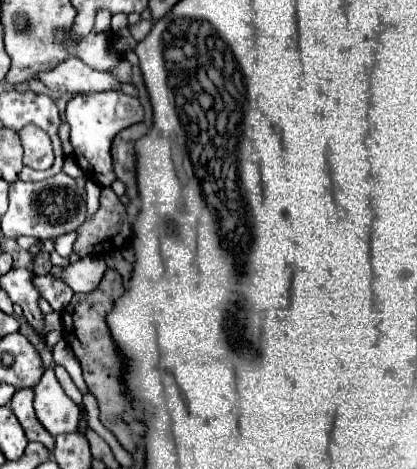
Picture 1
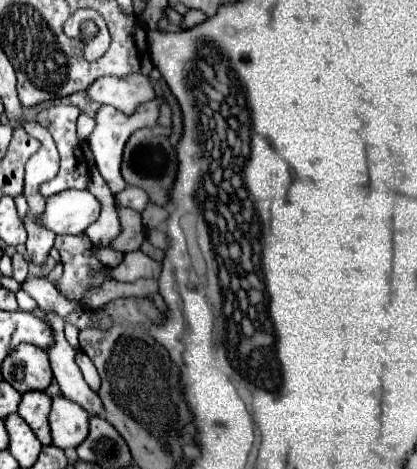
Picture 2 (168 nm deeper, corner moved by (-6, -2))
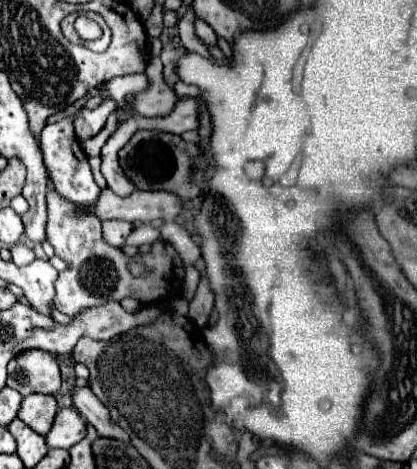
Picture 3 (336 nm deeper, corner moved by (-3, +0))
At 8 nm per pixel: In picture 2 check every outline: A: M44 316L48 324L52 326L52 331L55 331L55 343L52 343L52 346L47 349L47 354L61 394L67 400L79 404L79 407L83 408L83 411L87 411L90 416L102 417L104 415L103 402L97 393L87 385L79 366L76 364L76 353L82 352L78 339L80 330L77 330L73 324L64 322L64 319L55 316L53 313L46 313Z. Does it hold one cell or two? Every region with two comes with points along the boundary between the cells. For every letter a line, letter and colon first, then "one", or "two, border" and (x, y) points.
A: two, border (66, 322), (62, 332), (65, 339), (76, 352)

